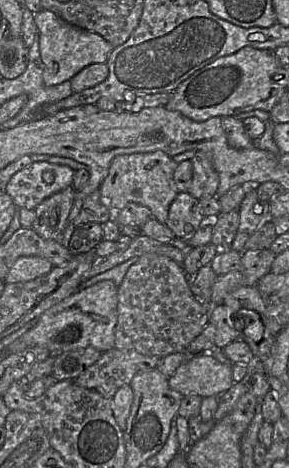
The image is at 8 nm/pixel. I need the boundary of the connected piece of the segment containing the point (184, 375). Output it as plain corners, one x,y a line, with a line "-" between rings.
212,355
195,356
182,363
168,379
171,389
181,395
201,397
225,393
235,383
232,365
219,362

